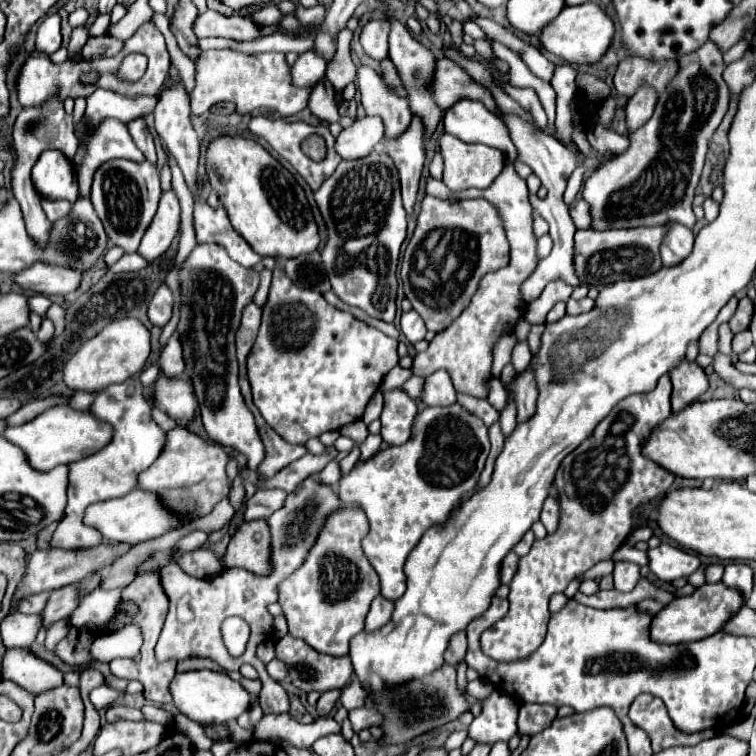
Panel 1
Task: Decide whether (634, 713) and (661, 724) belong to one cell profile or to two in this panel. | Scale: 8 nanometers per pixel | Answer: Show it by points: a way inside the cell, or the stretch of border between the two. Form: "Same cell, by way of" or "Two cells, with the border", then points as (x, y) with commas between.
Same cell, by way of (647, 714)

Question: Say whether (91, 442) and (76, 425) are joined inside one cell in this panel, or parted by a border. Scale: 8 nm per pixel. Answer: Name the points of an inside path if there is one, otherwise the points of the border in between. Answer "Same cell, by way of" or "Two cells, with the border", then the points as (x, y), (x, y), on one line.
Same cell, by way of (79, 438)

